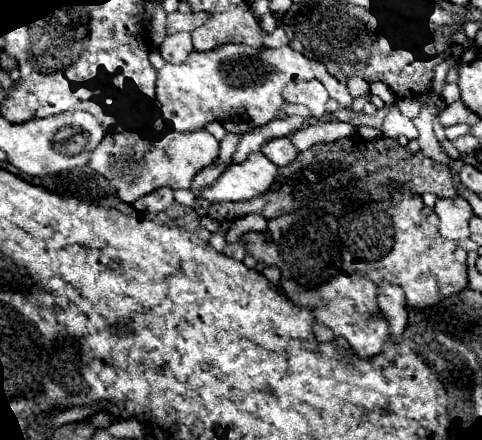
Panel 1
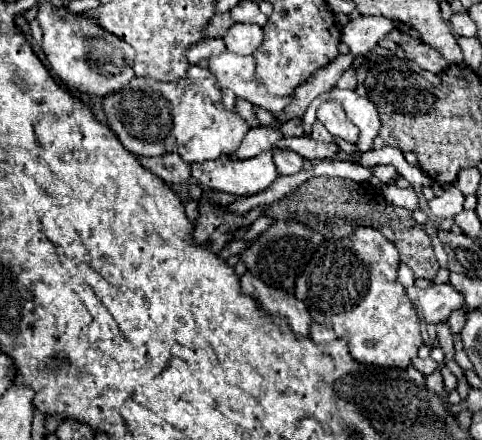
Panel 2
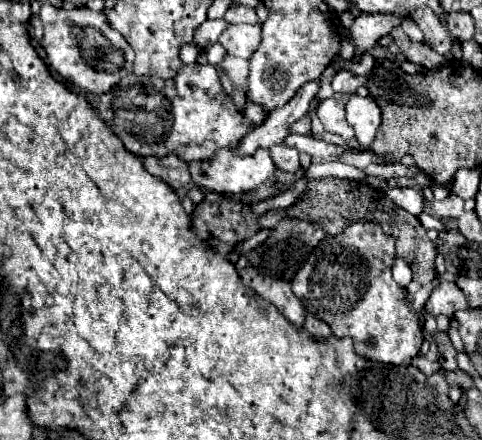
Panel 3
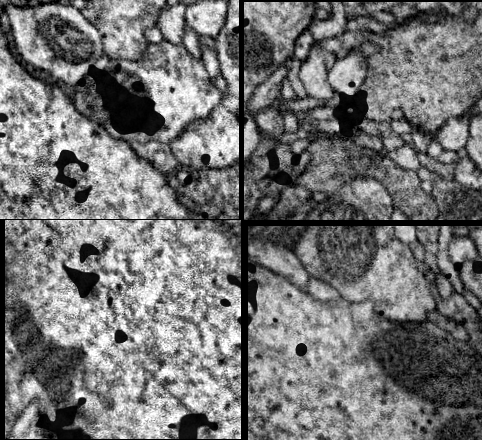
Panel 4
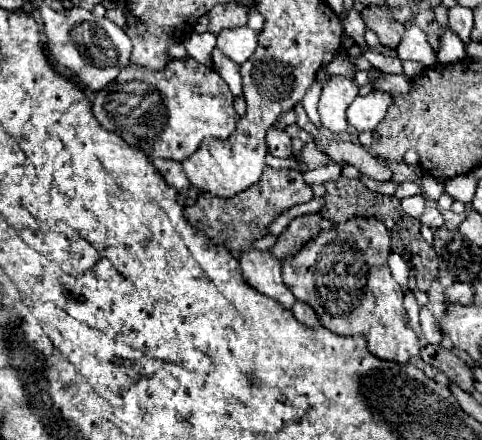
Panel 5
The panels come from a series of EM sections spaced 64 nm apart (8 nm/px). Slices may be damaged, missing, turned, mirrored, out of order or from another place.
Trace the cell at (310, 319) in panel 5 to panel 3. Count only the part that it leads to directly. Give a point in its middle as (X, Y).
(318, 328)

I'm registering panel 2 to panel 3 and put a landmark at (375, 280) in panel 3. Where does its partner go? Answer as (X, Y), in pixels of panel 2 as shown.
(375, 280)

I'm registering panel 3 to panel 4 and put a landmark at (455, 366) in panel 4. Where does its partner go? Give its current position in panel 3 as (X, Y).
(432, 412)

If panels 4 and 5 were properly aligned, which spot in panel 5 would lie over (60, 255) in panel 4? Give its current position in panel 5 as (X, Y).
(56, 258)

